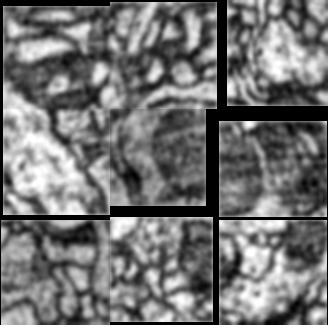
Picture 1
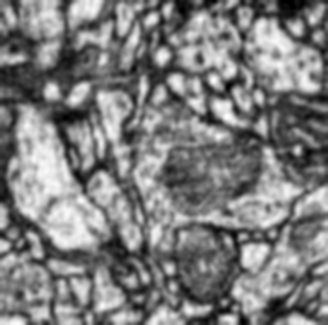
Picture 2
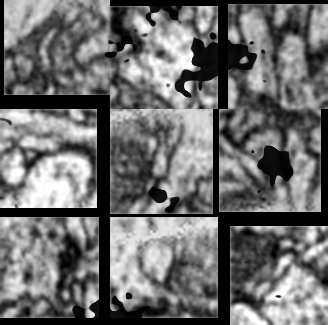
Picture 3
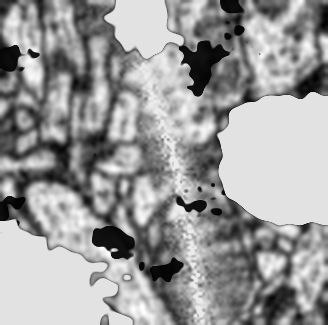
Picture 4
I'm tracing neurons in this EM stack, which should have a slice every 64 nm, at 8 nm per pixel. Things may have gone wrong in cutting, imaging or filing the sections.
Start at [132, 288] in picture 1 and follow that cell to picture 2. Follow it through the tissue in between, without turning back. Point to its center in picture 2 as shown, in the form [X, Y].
[128, 317]

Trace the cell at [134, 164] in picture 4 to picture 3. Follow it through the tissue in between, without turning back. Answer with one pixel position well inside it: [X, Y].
[25, 126]

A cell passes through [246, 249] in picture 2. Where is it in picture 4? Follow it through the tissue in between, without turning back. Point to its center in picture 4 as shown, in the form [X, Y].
[269, 263]

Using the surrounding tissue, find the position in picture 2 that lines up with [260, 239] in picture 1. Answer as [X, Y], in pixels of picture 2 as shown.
[254, 231]

